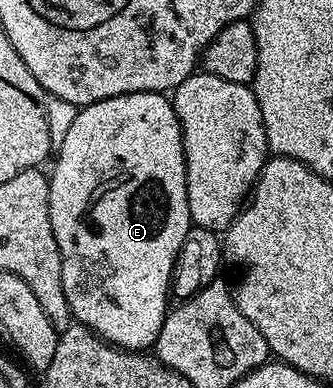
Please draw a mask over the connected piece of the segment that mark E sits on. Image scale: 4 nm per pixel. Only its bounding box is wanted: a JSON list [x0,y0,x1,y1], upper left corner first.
[48,93,193,351]

